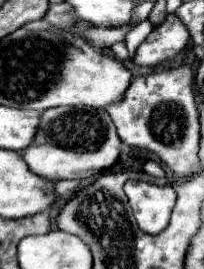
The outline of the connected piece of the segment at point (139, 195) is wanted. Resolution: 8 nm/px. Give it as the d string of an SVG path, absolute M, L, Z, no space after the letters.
M128 179L124 193L130 199L136 223L144 233L160 233L168 221L176 203L176 193L170 185L156 185L142 179Z

